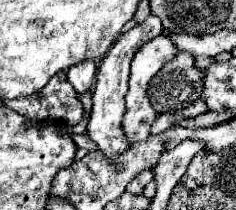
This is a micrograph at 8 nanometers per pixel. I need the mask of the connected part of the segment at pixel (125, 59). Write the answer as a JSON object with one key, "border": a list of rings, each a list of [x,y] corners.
{"border":[[[148,16],[142,24],[136,24],[136,28],[128,30],[126,34],[122,34],[114,46],[108,50],[106,58],[100,64],[98,76],[96,76],[96,86],[94,86],[94,96],[92,96],[92,120],[88,122],[88,136],[92,142],[96,142],[98,150],[104,152],[104,156],[108,156],[110,160],[128,152],[128,148],[132,148],[132,144],[128,144],[128,140],[124,140],[124,130],[120,128],[122,118],[124,118],[124,96],[128,92],[128,76],[130,76],[130,60],[134,56],[134,52],[144,44],[144,40],[148,42],[150,38],[156,38],[162,34],[162,24],[158,16]]]}

